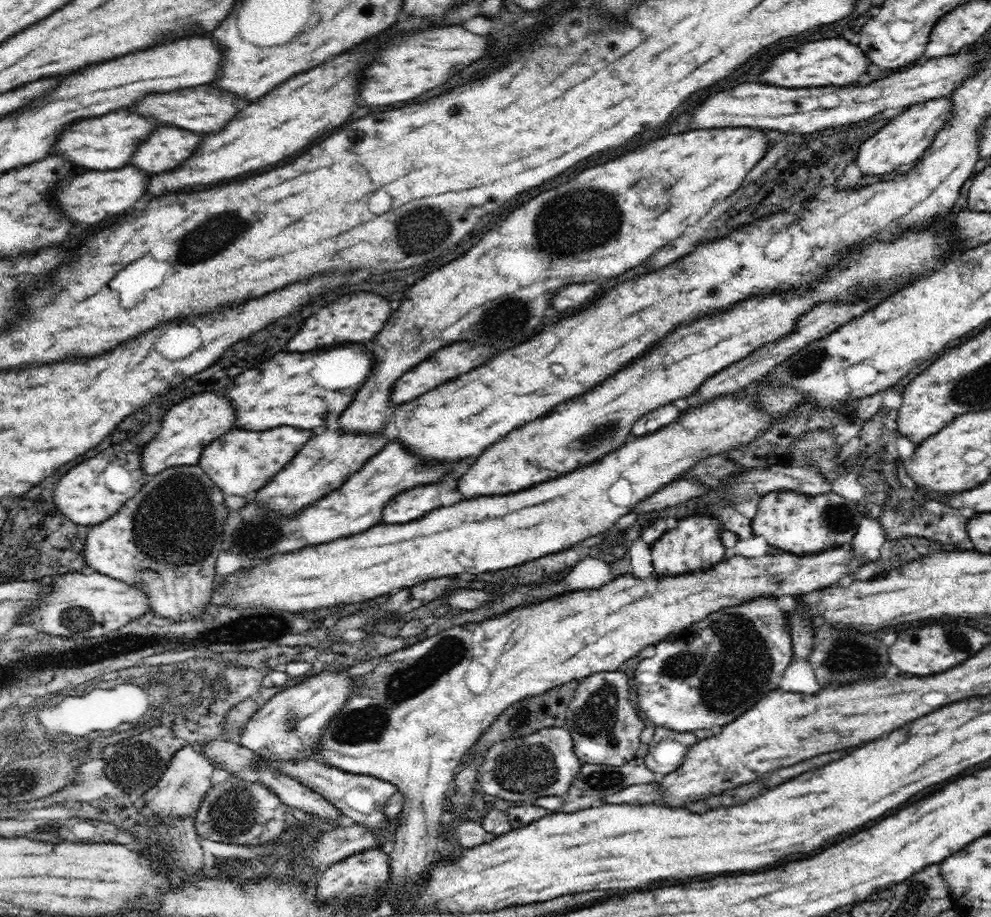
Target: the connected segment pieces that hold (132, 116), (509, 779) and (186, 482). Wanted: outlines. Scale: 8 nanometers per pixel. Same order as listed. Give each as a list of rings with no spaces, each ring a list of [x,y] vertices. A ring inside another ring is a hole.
[[[122,108],[108,112],[108,116],[78,120],[76,124],[72,124],[72,128],[64,130],[64,136],[60,136],[60,140],[54,144],[54,152],[86,170],[116,170],[130,162],[138,144],[146,140],[154,128],[156,122],[152,118],[144,118],[134,110],[130,112],[128,108]]]
[[[566,727],[540,729],[534,735],[497,742],[492,748],[496,750],[496,771],[484,770],[478,781],[484,792],[515,803],[564,796],[576,780],[582,764],[574,752],[573,740]]]
[[[198,464],[170,467],[151,478],[132,500],[128,500],[120,508],[120,512],[116,512],[116,516],[110,516],[104,524],[88,530],[84,548],[85,561],[96,572],[124,580],[126,584],[138,586],[146,592],[154,613],[174,621],[190,620],[198,612],[202,612],[204,604],[212,598],[216,576],[214,564],[222,550],[222,528],[228,516],[228,507],[224,504],[220,488],[212,484],[212,480]]]

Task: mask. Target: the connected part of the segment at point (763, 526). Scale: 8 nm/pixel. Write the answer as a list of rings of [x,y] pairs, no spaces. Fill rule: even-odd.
[[[788,490],[768,492],[761,496],[751,525],[756,536],[764,536],[770,546],[776,546],[780,550],[796,554],[824,552],[828,548],[852,542],[860,520],[867,518],[866,507],[851,503],[851,506],[847,506],[846,499],[834,491],[816,496],[801,495]]]

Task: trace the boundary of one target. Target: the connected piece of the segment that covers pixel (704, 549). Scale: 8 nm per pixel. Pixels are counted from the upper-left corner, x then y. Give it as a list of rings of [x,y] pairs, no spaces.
[[[684,510],[679,515],[678,526],[674,530],[666,530],[660,540],[651,544],[651,557],[654,576],[678,576],[678,574],[692,574],[698,570],[708,570],[724,559],[726,548],[722,540],[722,528],[714,516],[696,514],[692,510]]]

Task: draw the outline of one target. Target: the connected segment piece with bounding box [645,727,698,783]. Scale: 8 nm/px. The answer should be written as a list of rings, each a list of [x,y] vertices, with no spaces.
[[[655,727],[645,756],[646,766],[654,773],[655,783],[660,783],[668,774],[675,772],[697,741],[692,731],[678,732],[666,727]]]

